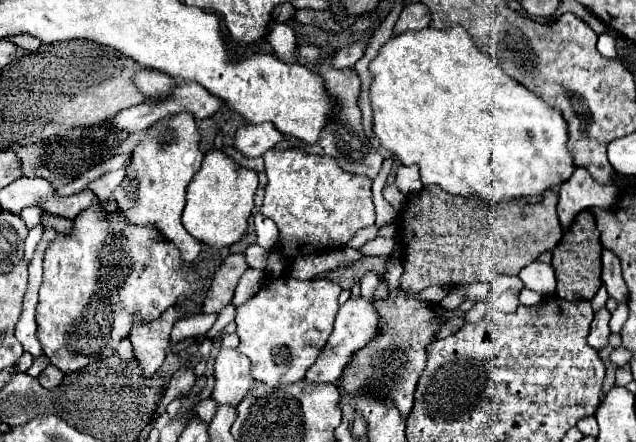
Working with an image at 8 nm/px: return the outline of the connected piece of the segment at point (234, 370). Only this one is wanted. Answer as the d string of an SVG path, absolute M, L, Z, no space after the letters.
M220 350L214 362L214 388L210 398L216 404L238 406L252 390L254 378L250 376L250 360L238 350Z

